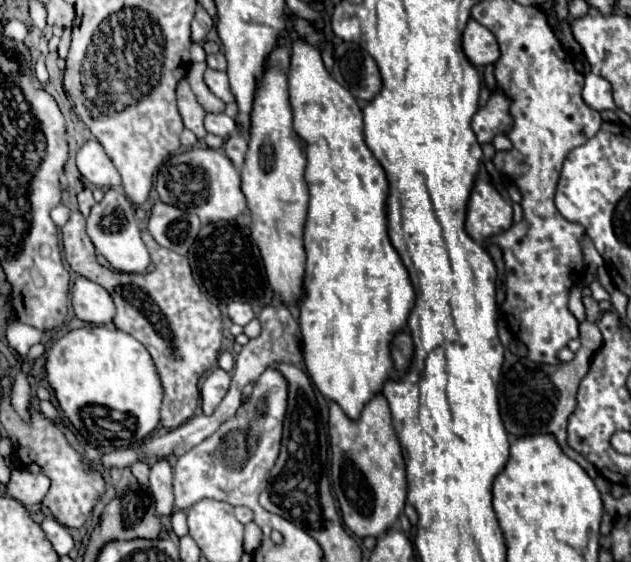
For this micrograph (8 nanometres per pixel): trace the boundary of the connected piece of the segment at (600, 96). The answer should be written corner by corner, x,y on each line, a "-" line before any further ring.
586,74
586,84
582,90
582,98
588,104
588,108
602,112
602,110
614,110
614,100
612,100
612,88
610,84
596,76
596,74

